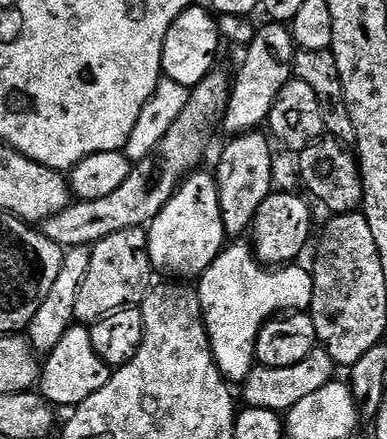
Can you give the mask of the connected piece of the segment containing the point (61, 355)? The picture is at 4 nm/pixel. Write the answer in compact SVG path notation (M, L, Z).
M76 323L69 331L65 331L65 335L61 335L61 343L57 343L57 347L46 354L37 389L46 401L56 407L78 407L85 403L85 399L89 399L89 395L97 395L97 391L101 391L101 387L109 383L112 372L112 366L107 365L105 359L101 359L101 355L97 355L97 351L93 349L90 328Z

